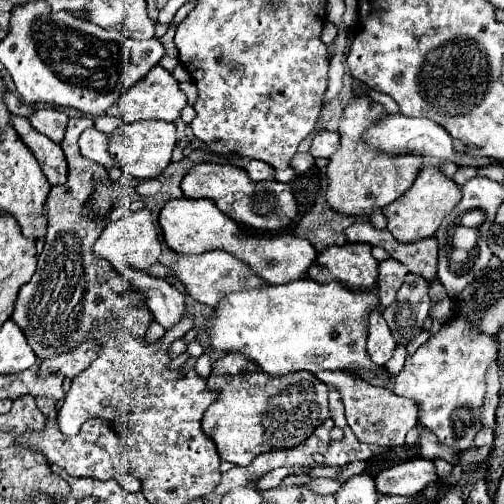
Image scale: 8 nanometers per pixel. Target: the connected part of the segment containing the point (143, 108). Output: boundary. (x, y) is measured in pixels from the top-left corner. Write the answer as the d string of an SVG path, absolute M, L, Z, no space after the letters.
M153 66L147 72L147 78L127 88L125 94L119 98L117 106L121 112L122 120L126 123L139 122L139 120L165 120L173 122L179 118L183 106L187 104L187 96L179 90L179 82L161 66Z

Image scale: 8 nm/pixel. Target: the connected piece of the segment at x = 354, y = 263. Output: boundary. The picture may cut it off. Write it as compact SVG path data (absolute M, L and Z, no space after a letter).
M369 244L329 246L317 254L307 276L315 282L341 282L351 290L369 290L375 286L379 262L371 256Z

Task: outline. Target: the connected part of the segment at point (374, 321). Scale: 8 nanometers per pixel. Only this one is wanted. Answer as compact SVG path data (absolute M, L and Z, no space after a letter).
M381 312L371 314L371 326L369 326L369 338L367 338L367 356L377 364L385 366L387 360L393 356L397 342L389 332L387 322L383 320Z

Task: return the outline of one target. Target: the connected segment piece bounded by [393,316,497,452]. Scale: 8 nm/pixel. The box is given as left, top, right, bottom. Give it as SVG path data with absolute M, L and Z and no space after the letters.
M457 316L443 324L443 328L419 346L415 354L407 356L403 370L395 376L393 392L397 396L413 398L419 406L419 422L433 430L441 444L463 452L473 444L475 434L481 430L481 422L473 412L483 404L487 388L485 374L495 360L495 336L479 330L477 324L467 328L467 320Z

